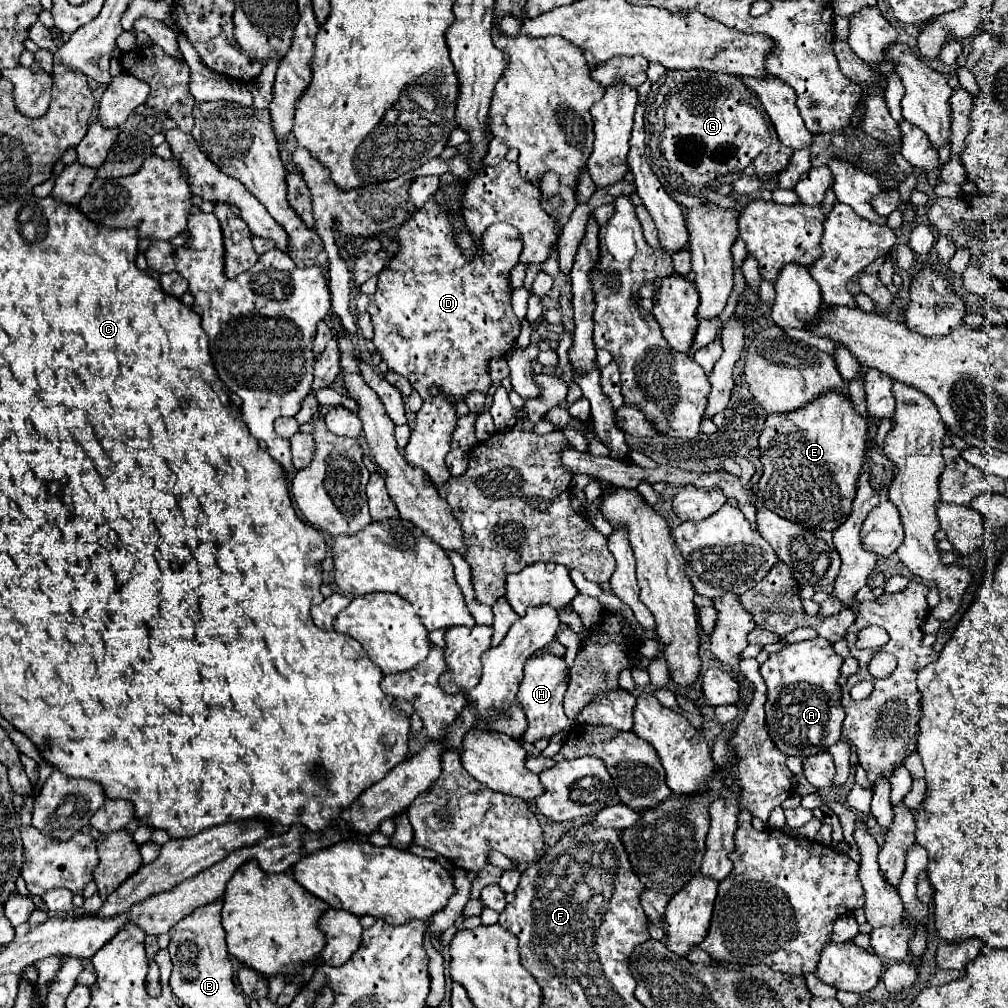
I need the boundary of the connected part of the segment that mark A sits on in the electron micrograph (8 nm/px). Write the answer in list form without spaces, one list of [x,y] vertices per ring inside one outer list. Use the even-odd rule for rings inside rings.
[[[822,637],[786,645],[780,653],[772,653],[760,667],[764,683],[768,687],[766,727],[770,739],[784,755],[800,759],[828,751],[840,741],[844,709],[840,705],[840,667],[844,659],[834,653],[832,643]]]

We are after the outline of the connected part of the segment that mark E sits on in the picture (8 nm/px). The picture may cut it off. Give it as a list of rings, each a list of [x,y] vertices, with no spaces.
[[[832,391],[832,395],[820,395],[816,403],[808,403],[808,407],[800,407],[800,411],[788,411],[788,415],[768,415],[760,433],[760,461],[764,471],[758,489],[764,505],[794,523],[834,531],[850,515],[850,505],[856,495],[856,479],[862,471],[868,441],[868,419],[854,409],[850,397],[844,399],[844,395],[836,395],[836,391]]]

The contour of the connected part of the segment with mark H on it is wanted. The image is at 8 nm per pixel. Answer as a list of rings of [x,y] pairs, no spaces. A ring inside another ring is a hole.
[[[554,655],[534,657],[534,659],[526,661],[524,679],[522,679],[518,695],[516,695],[518,703],[522,705],[526,719],[528,719],[528,727],[522,735],[524,743],[536,743],[538,739],[550,739],[552,735],[568,731],[570,727],[574,727],[572,719],[568,719],[564,715],[564,709],[562,709],[562,697],[564,697],[564,691],[566,691],[564,673],[566,673],[564,661],[554,657]]]

